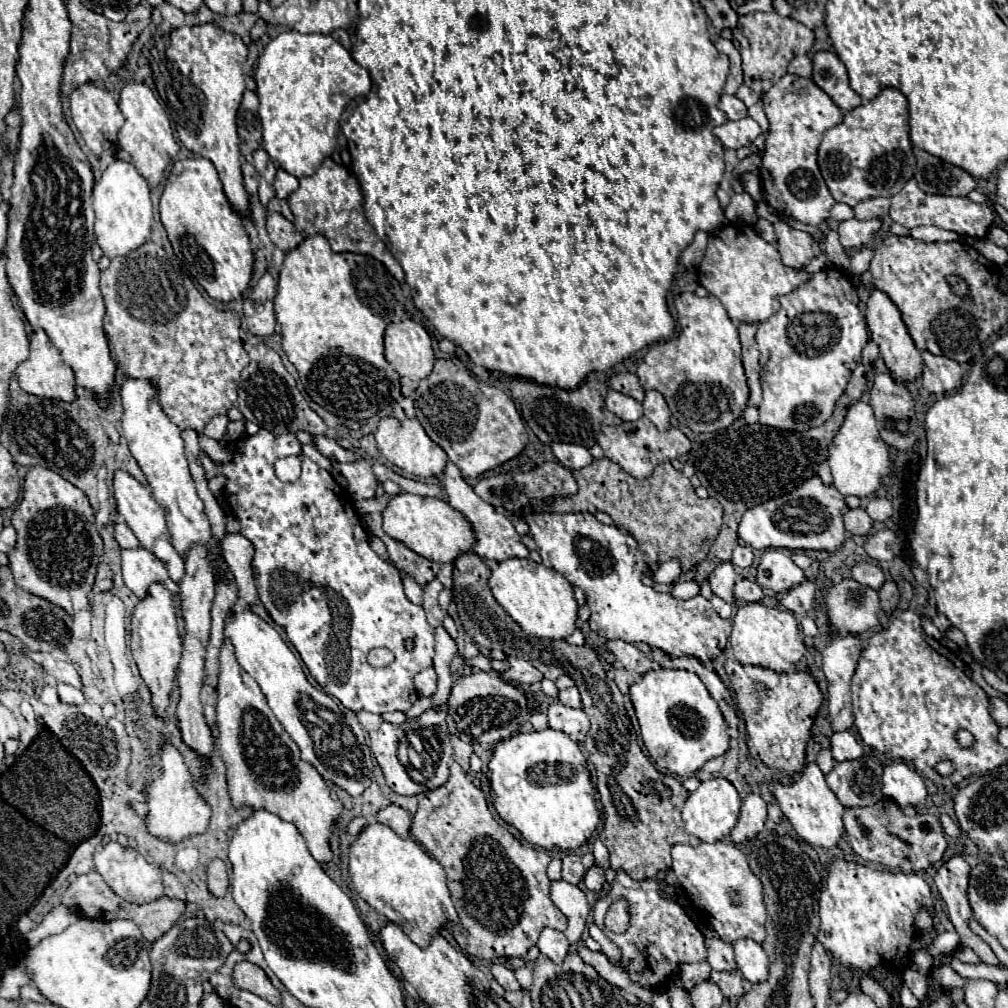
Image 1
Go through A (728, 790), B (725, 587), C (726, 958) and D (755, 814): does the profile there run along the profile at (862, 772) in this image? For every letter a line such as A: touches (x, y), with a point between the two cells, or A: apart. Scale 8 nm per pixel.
A: apart
B: apart
C: apart
D: apart

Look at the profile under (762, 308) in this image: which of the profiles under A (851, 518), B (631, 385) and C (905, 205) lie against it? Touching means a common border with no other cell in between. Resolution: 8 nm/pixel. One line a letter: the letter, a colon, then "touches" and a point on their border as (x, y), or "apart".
A: apart
B: apart
C: apart

